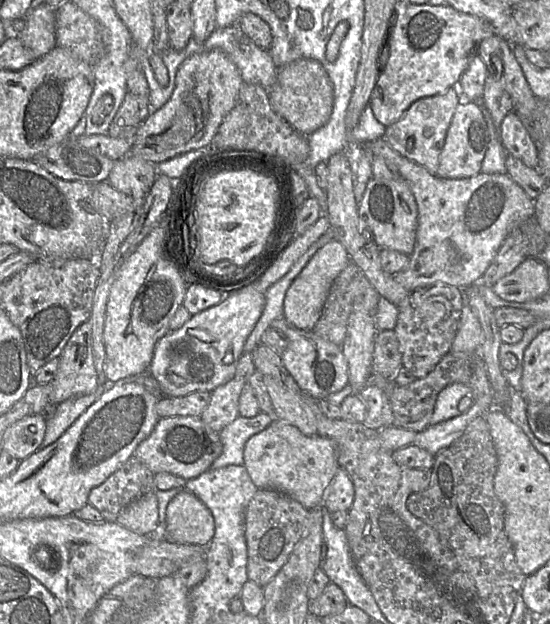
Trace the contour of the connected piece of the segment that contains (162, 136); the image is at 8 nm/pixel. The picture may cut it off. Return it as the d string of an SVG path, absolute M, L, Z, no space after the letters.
M207 50L186 58L177 70L170 99L161 109L151 111L141 124L129 154L157 165L208 146L225 116L237 104L242 84L238 67L222 51Z

